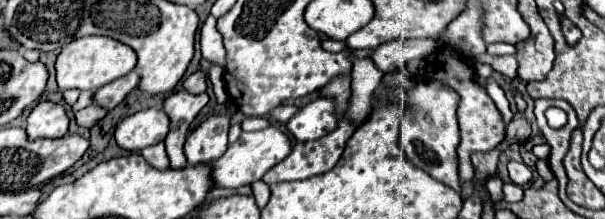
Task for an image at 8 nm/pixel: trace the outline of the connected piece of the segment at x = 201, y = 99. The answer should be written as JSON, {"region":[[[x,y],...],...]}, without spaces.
{"region":[[[177,90],[177,92],[173,92],[165,98],[163,110],[171,120],[171,130],[165,138],[171,168],[185,168],[187,166],[187,158],[183,154],[183,144],[185,144],[185,138],[187,138],[187,130],[207,102],[209,102],[207,94],[197,94],[195,96],[195,94],[189,94],[185,90]]]}

